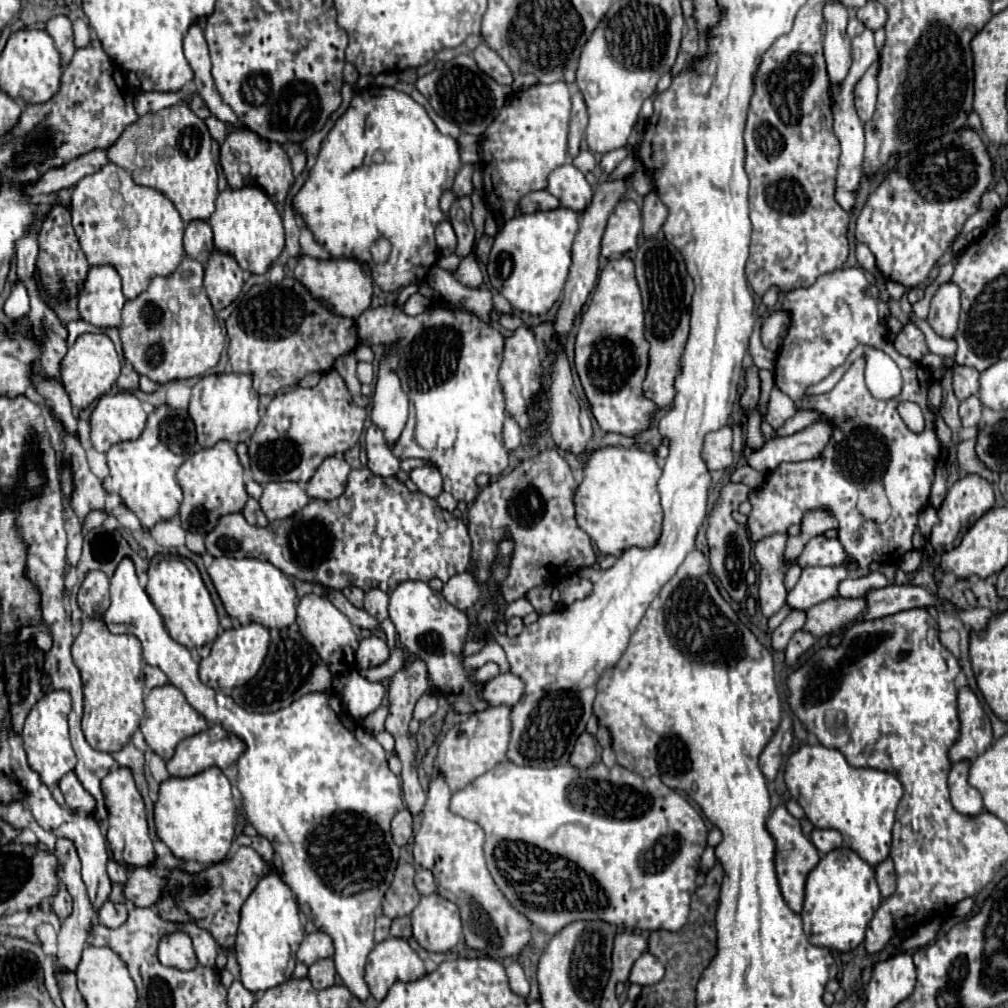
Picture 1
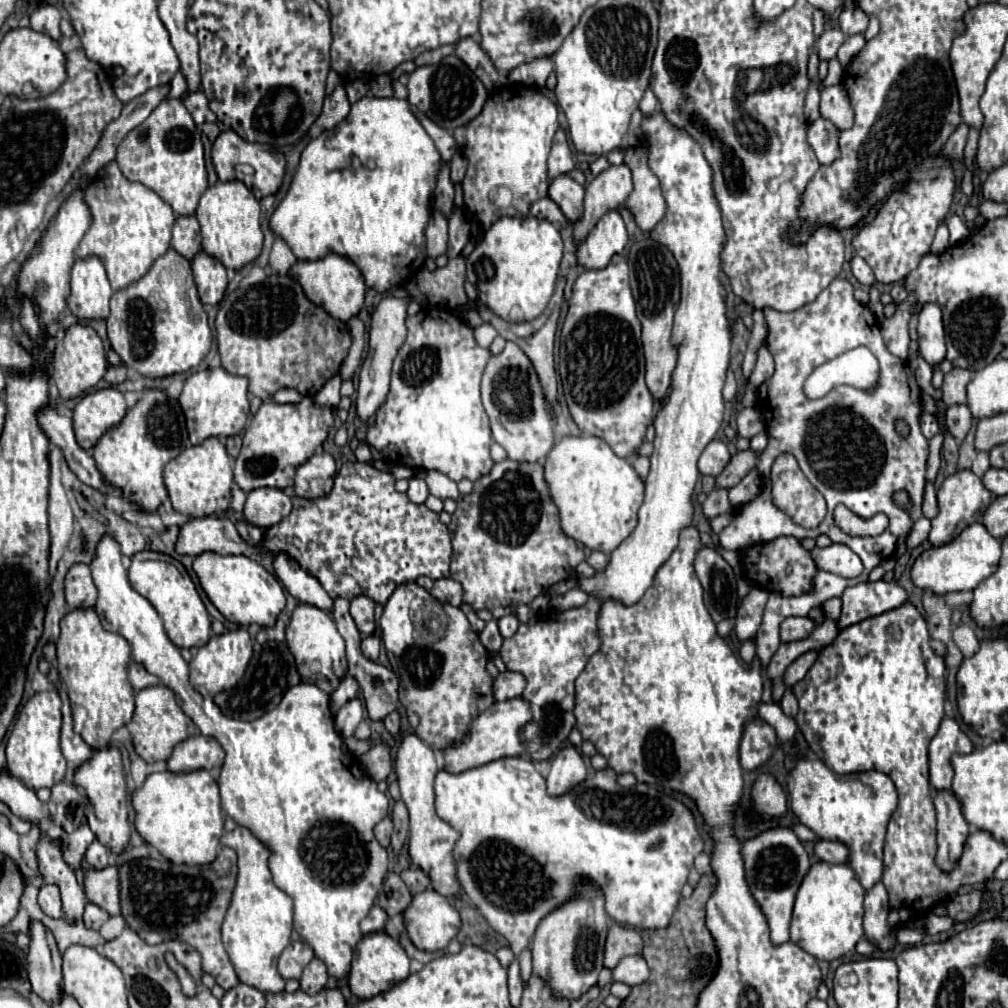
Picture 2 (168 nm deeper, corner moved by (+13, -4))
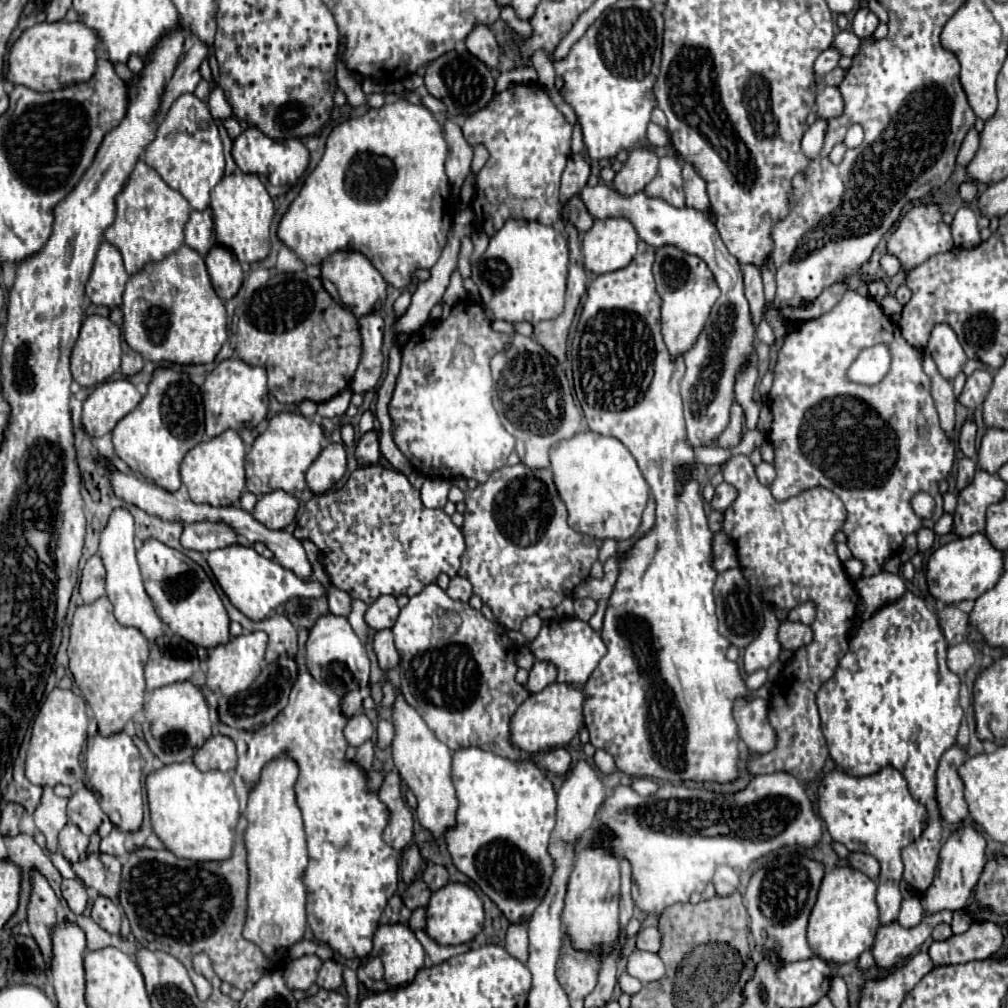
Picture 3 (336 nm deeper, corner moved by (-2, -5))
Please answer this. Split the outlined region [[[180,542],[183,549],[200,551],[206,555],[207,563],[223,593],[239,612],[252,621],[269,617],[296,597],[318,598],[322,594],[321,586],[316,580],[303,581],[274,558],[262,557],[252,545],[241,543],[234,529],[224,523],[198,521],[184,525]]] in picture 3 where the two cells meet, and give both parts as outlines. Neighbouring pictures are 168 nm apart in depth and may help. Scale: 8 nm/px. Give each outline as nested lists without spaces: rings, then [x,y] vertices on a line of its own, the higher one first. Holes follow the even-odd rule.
[[[198,521],[198,523],[184,525],[180,542],[183,549],[187,551],[200,551],[206,554],[215,549],[240,544],[241,540],[229,525],[212,521]]]
[[[230,545],[205,555],[216,582],[229,597],[230,603],[252,621],[261,621],[269,617],[296,597],[318,598],[322,594],[321,586],[316,580],[303,581],[274,558],[267,559],[259,555],[252,545]]]

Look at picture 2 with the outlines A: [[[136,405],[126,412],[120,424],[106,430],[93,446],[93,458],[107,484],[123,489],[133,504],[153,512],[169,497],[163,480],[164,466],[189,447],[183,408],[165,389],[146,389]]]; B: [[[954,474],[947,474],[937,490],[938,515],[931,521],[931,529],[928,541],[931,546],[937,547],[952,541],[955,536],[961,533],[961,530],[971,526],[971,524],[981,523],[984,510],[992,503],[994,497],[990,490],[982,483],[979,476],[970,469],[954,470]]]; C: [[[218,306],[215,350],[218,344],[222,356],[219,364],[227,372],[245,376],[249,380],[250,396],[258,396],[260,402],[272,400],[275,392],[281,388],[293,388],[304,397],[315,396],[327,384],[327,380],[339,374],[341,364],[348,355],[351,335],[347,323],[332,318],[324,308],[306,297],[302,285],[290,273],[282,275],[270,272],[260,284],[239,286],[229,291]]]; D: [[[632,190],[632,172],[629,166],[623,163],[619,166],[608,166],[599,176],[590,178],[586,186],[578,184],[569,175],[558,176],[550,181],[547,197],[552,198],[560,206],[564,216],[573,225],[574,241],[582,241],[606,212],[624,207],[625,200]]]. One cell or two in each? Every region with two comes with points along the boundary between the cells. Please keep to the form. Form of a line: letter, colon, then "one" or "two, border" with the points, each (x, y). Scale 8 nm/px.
A: one
B: one
C: one
D: two, border (585, 186), (583, 212), (579, 220), (573, 225)

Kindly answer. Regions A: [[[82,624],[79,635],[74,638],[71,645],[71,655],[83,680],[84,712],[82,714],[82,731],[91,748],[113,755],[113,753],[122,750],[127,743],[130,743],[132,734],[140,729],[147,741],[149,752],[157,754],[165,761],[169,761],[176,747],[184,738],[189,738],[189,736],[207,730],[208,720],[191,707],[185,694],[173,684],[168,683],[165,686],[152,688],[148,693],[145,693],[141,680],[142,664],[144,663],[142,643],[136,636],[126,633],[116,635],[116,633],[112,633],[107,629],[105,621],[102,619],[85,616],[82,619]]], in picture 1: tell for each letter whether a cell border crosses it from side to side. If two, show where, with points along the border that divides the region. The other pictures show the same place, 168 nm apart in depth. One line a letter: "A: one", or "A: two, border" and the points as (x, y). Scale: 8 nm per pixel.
A: two, border (145, 693), (143, 695), (143, 712), (139, 720), (140, 728)

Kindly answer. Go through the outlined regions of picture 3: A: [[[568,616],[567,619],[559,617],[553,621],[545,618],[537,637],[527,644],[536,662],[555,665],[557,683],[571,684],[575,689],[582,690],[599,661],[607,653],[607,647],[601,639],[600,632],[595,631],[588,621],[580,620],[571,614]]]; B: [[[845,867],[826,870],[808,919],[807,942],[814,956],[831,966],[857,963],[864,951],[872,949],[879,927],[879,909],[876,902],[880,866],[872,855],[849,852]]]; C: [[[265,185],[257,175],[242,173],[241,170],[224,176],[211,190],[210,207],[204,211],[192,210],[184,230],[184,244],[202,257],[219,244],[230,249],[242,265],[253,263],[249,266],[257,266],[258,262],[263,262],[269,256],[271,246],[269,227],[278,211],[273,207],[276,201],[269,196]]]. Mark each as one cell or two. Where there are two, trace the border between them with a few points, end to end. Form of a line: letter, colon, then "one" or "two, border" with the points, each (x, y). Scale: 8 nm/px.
A: one
B: two, border (847, 865), (857, 868), (875, 880)
C: two, border (210, 207), (213, 225), (216, 243)

